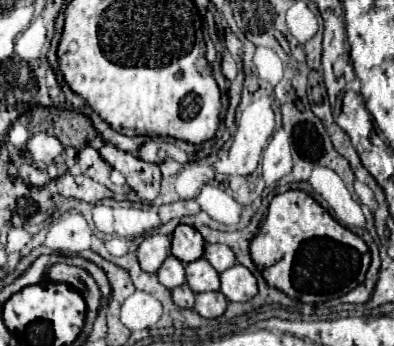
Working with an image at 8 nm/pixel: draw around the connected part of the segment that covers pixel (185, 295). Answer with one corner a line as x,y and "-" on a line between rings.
182,284
180,288
174,288
172,290
172,298
174,298
174,304
178,308
192,308
196,294
190,290
188,284

